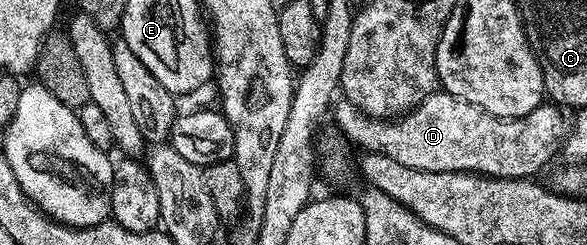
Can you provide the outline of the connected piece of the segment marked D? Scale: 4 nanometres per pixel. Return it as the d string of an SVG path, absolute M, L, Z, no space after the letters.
M433 92L415 110L408 111L391 124L385 124L376 138L380 138L380 143L384 145L384 154L410 169L481 172L486 176L527 179L547 160L555 146L561 145L566 126L564 130L560 113L559 105L541 104L521 118L493 118L491 114L463 102L461 98L455 98L453 94Z

